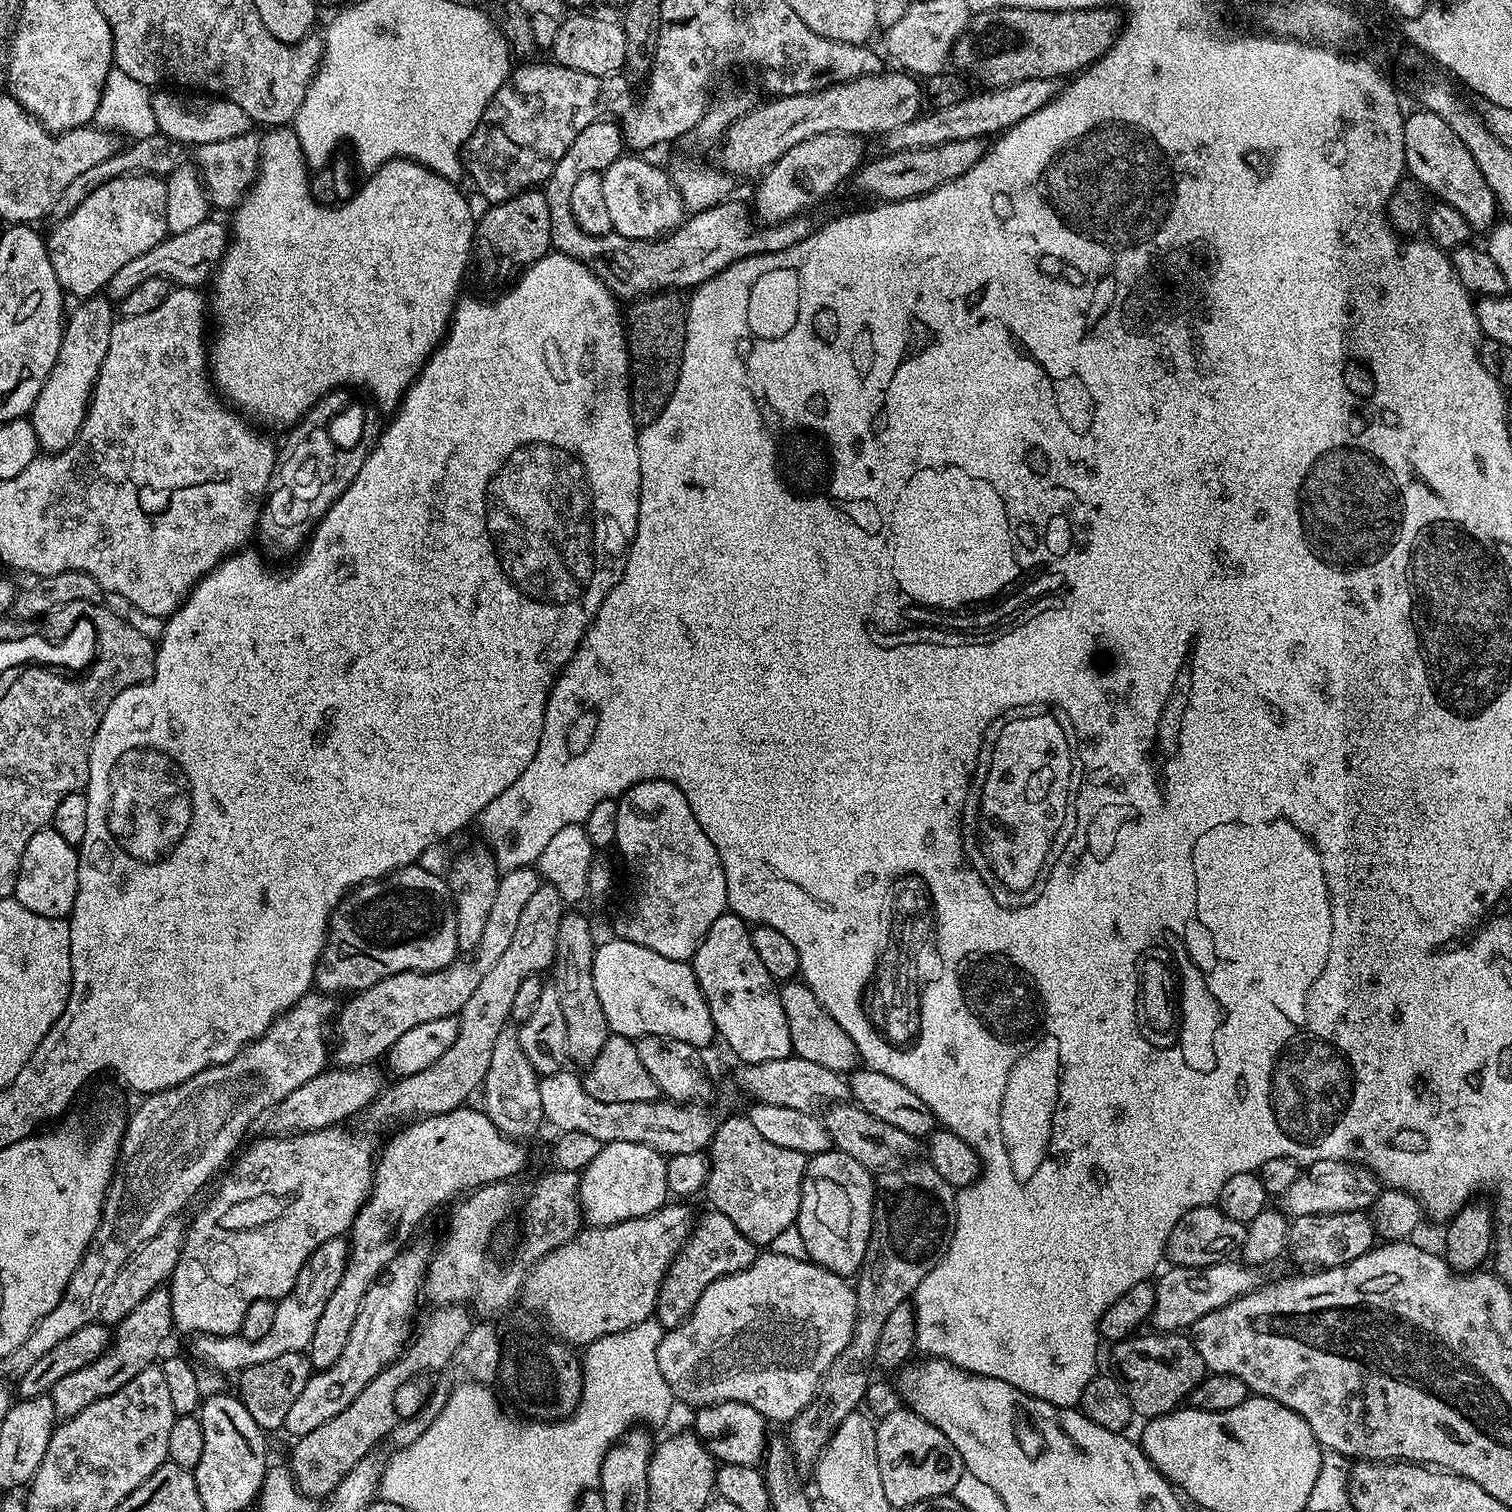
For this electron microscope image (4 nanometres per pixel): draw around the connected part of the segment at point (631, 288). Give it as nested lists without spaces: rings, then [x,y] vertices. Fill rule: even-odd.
[[[615,119],[594,122],[586,126],[574,142],[570,142],[570,150],[562,154],[558,166],[554,166],[554,174],[550,174],[542,188],[546,207],[550,210],[552,248],[585,264],[621,301],[631,302],[641,296],[680,288],[694,290],[702,282],[718,275],[723,268],[731,266],[735,260],[744,260],[762,252],[781,252],[802,242],[814,231],[814,224],[807,220],[807,215],[797,214],[779,224],[764,224],[756,232],[758,224],[753,209],[749,205],[747,208],[740,200],[725,198],[719,204],[693,211],[675,232],[667,233],[666,238],[635,240],[613,231],[601,236],[586,234],[586,230],[574,222],[570,193],[582,174],[602,174],[625,152],[626,137]]]

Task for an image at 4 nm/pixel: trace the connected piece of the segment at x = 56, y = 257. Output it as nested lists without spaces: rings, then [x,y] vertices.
[[[119,176],[98,186],[84,199],[64,220],[59,221],[47,237],[48,257],[54,270],[56,280],[69,297],[91,298],[101,290],[107,289],[110,278],[114,278],[117,270],[122,270],[126,262],[138,258],[138,254],[146,254],[154,246],[158,246],[169,235],[166,226],[166,190],[167,183],[159,176]]]

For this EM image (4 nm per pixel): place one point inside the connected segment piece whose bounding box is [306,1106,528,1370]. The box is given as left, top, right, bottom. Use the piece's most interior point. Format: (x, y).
(424, 1165)

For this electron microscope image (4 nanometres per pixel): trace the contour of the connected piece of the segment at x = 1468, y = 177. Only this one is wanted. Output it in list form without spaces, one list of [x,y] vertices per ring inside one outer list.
[[[1409,111],[1404,117],[1404,167],[1407,175],[1415,179],[1426,193],[1436,195],[1437,201],[1454,206],[1473,230],[1491,229],[1498,220],[1496,196],[1486,184],[1482,170],[1478,170],[1470,150],[1462,146],[1462,138],[1458,138],[1438,114],[1415,111]]]

